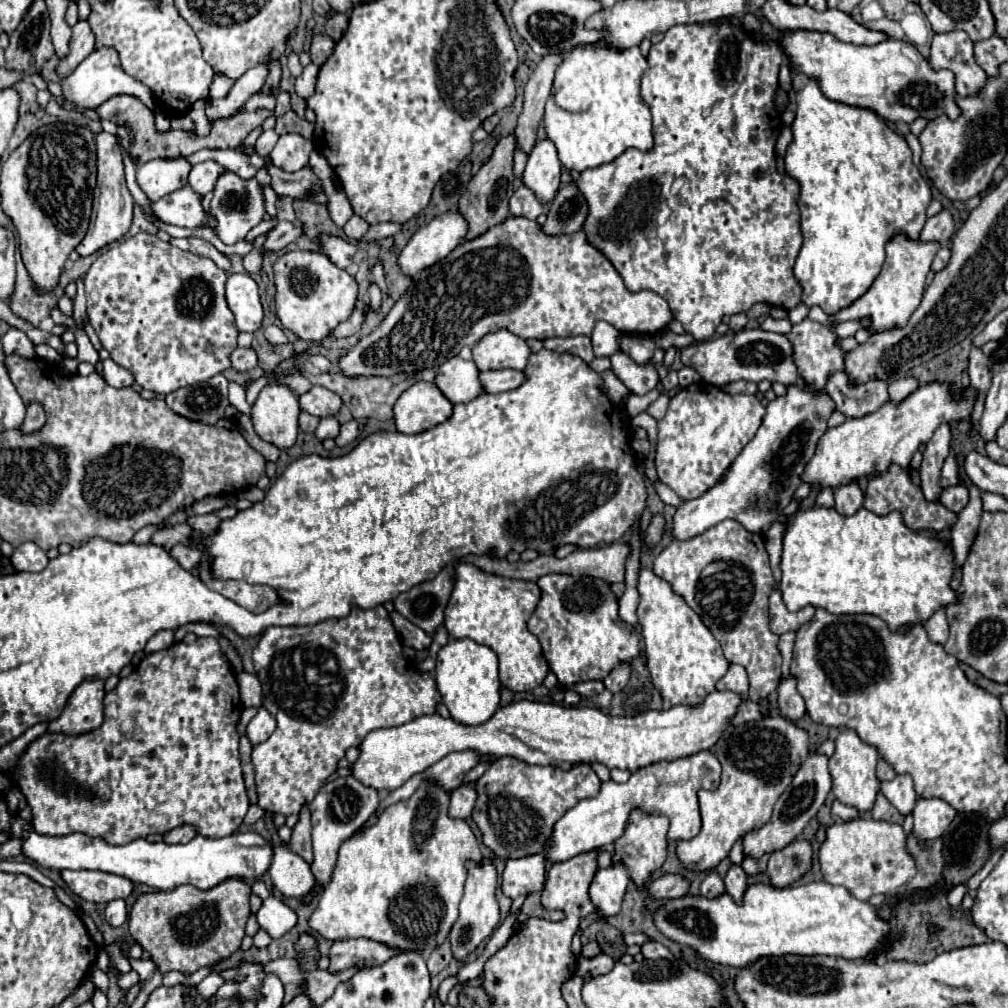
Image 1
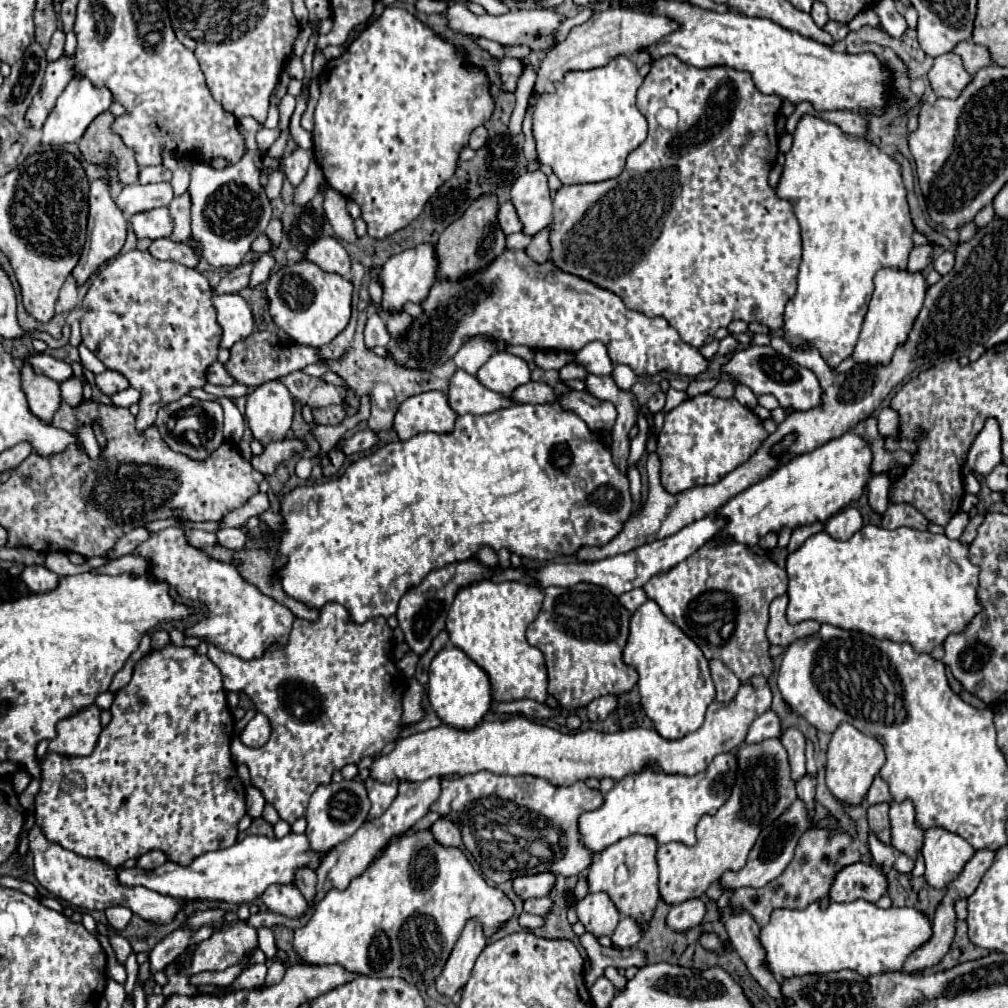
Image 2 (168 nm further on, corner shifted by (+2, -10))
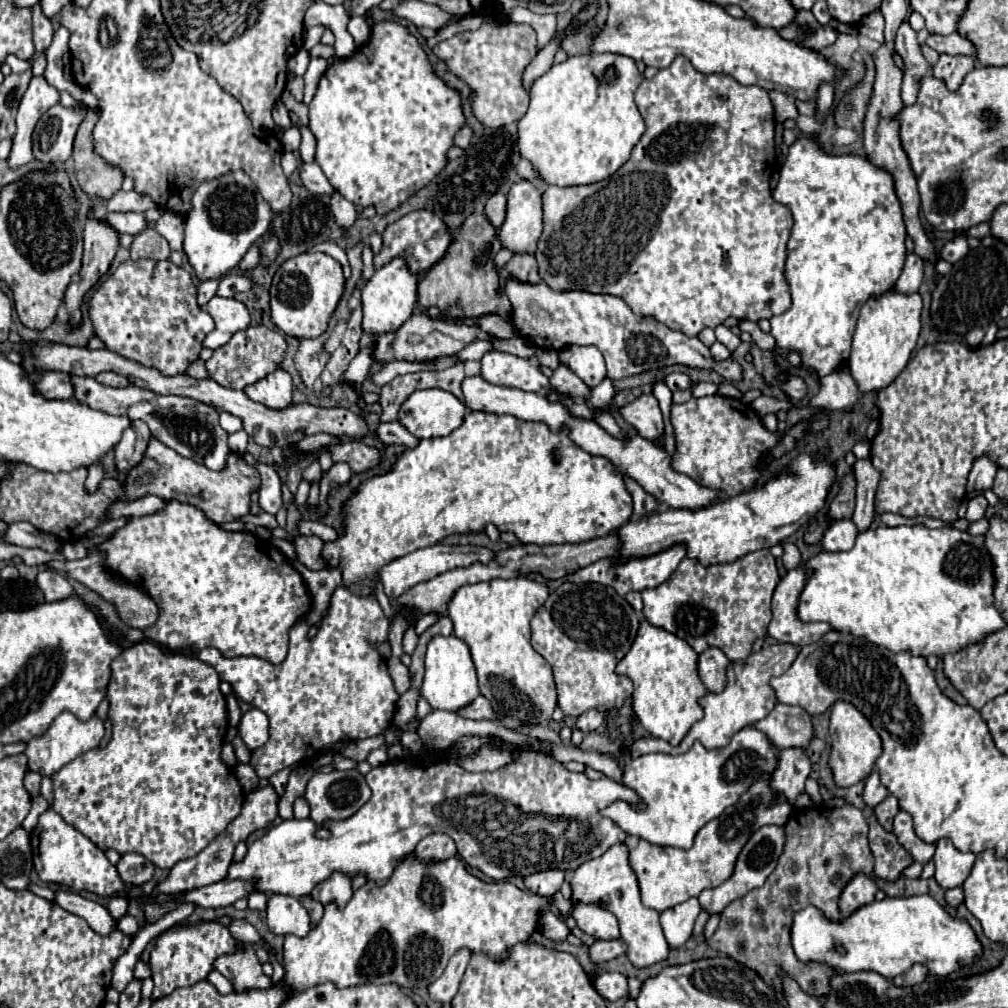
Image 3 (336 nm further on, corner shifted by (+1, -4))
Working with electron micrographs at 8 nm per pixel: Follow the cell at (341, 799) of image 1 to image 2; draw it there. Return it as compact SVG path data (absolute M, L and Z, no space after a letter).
M341 780L339 784L331 782L331 784L323 784L319 786L309 800L305 818L307 818L307 838L311 842L311 848L317 850L319 854L327 854L333 846L345 842L347 838L351 838L365 822L367 814L369 814L371 802L367 798L367 790L363 786L363 782L357 780Z

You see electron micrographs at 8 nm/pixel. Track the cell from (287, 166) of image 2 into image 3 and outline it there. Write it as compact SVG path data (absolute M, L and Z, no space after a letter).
M316 162L312 164L302 164L300 168L300 178L302 178L302 184L314 192L314 194L332 194L334 188L332 184L326 180L322 168L318 168Z

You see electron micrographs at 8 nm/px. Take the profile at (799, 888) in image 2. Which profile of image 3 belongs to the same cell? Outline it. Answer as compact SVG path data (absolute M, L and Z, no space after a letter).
M846 804L842 808L826 810L824 806L800 810L796 808L786 822L786 848L778 860L778 866L768 876L762 888L750 890L746 896L730 902L722 910L722 920L718 930L706 940L710 948L728 954L730 958L746 964L756 970L762 980L774 986L780 992L780 978L776 974L778 968L786 970L800 988L820 998L828 992L828 980L834 974L824 964L802 964L796 960L794 950L790 946L790 924L792 914L806 908L816 906L828 918L838 920L838 896L848 880L860 870L872 876L874 858L868 846L868 824L864 820L862 810Z

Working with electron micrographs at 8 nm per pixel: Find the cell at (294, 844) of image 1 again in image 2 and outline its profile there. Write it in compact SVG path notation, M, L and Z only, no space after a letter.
M299 870L297 872L295 886L303 894L303 898L307 900L309 906L315 904L315 882L317 882L317 876L313 870Z

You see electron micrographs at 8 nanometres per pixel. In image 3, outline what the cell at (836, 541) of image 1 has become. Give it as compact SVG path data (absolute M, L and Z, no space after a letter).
M924 524L868 528L858 534L852 550L820 550L804 562L810 570L810 578L798 600L798 618L802 622L828 622L834 630L864 636L892 652L910 650L916 656L944 656L1006 626L992 604L994 576L990 562L992 560L984 550L984 536L972 536L956 528L930 530Z

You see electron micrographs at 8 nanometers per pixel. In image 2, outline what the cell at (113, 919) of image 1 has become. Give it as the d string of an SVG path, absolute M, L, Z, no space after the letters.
M111 906L111 908L105 910L105 914L107 914L109 926L113 930L117 930L117 932L121 932L127 926L127 922L131 920L131 916L133 916L133 912L129 908L125 908L125 906Z

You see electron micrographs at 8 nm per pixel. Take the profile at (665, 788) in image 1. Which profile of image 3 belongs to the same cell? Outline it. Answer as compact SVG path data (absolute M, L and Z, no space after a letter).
M754 726L742 728L736 736L732 736L732 742L726 748L720 750L706 750L700 742L694 742L694 746L678 756L670 754L644 754L638 758L632 758L628 764L628 770L624 768L620 784L632 788L640 802L646 806L644 810L636 810L632 804L616 800L608 808L602 810L602 814L610 820L614 820L628 836L636 836L642 840L648 840L658 846L676 846L688 850L692 846L692 840L696 832L710 820L718 818L724 808L732 806L738 802L740 794L746 792L752 782L756 782L764 772L774 772L776 770L776 754L772 750L772 744L766 740L762 732L758 732Z

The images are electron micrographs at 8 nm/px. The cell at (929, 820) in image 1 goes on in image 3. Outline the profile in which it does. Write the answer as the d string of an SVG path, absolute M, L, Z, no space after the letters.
M946 838L938 840L936 854L934 854L934 864L936 864L934 880L938 880L938 884L944 890L962 886L962 882L970 874L974 858L976 858L976 854L960 852L958 848L954 848L954 844L950 844L950 840L946 840Z

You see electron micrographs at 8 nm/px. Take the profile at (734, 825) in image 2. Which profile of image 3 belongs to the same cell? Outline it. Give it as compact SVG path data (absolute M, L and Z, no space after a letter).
M762 776L762 780L756 780L740 796L738 804L726 808L720 818L714 818L698 830L690 850L662 848L658 844L640 840L636 848L630 850L630 864L638 876L644 906L662 912L692 896L698 896L706 888L722 884L732 876L736 858L748 838L766 824L786 824L792 810L792 804L786 804L786 800L774 800L774 792L770 792L770 776Z

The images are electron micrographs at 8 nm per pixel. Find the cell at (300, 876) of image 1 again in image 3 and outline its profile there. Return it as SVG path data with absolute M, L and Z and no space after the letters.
M270 894L266 914L268 926L274 934L306 936L310 930L310 914L294 896Z

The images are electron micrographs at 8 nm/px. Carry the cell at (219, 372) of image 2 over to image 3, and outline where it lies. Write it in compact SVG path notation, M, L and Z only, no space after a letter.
M196 360L190 368L188 368L188 372L186 372L188 376L192 376L192 378L198 378L198 380L204 380L204 378L210 378L210 374L206 372L206 362L204 360Z

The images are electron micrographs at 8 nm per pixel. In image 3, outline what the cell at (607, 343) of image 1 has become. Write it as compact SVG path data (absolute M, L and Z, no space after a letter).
M568 346L560 350L560 362L574 370L588 386L598 386L606 378L606 364L596 346Z

